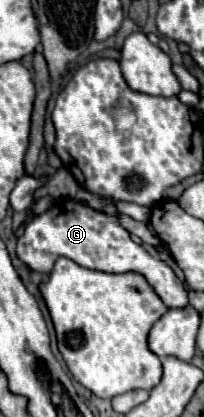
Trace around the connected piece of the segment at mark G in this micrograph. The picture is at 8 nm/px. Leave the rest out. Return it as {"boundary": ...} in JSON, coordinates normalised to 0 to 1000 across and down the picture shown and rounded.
{"boundary":[[[353,477],[275,482],[225,511],[167,520],[157,535],[127,540],[118,564],[88,568],[78,612],[147,645],[196,655],[245,655],[265,640],[265,626],[304,612],[343,616],[402,640],[480,645],[520,655],[667,650],[725,669],[725,679],[755,688],[755,698],[775,703],[775,712],[804,722],[824,741],[892,741],[922,731],[922,698],[892,669],[873,669],[873,659],[814,631],[725,612],[696,588],[657,583],[637,573],[637,559],[598,549],[559,520],[529,520],[520,511],[471,506]]]}

